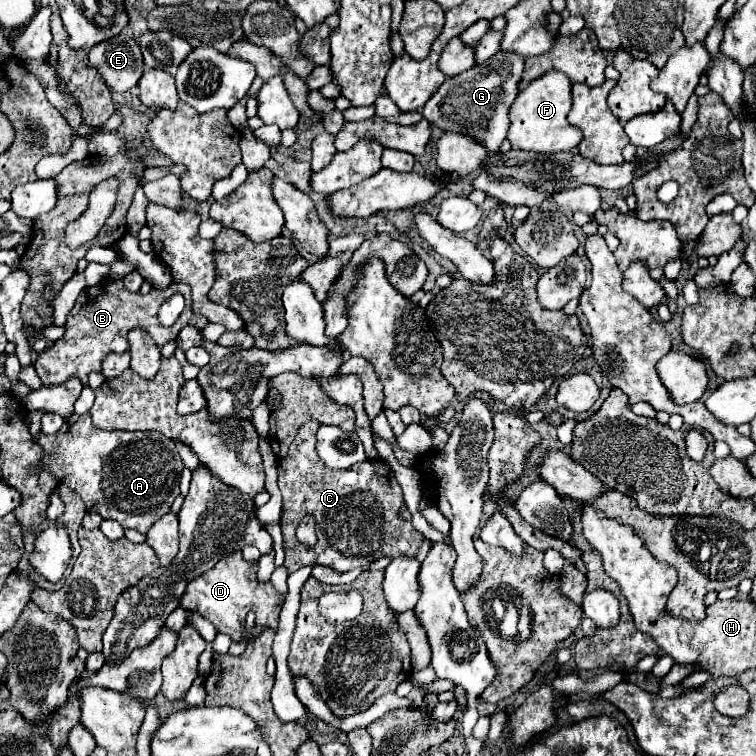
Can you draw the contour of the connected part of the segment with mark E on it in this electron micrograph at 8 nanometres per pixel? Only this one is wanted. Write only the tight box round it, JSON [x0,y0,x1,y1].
[89,33,145,93]

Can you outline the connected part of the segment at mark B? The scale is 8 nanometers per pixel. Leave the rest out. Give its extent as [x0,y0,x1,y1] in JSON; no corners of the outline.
[34,279,207,385]

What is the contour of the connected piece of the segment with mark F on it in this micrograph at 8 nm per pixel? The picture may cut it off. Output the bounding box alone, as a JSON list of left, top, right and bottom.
[507,71,583,153]

